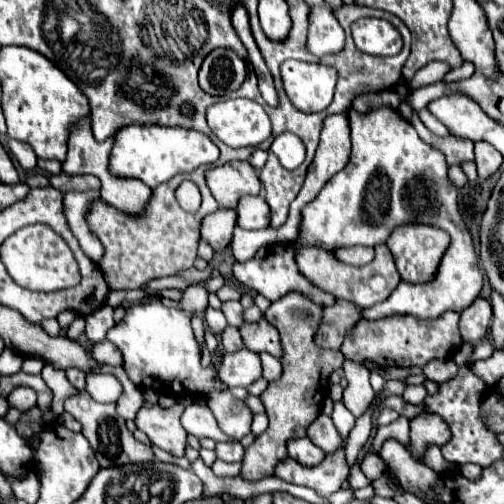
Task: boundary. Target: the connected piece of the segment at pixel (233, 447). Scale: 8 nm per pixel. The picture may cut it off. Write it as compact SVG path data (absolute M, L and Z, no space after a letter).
M216 443L216 457L226 463L240 461L244 457L244 447L240 443Z

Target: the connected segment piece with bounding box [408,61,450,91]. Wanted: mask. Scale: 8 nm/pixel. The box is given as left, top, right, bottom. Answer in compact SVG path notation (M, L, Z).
M433 61L419 69L412 81L408 82L408 88L415 90L443 80L444 76L450 71L450 66L441 61Z

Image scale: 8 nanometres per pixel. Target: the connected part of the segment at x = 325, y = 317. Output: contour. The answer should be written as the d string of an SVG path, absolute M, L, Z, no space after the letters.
M338 299L334 305L322 309L322 323L314 337L320 349L340 349L348 329L360 319L360 309L350 301Z

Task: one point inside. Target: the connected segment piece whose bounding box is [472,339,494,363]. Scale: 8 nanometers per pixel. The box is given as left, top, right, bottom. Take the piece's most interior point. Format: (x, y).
(483, 350)

